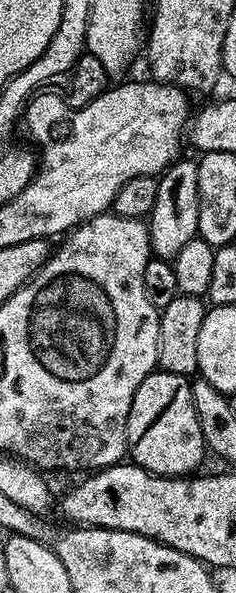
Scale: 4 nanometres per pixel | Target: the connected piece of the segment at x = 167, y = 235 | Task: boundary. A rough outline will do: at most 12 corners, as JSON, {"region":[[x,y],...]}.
{"region":[[198,160],[158,176],[150,250],[173,261],[198,236]]}

